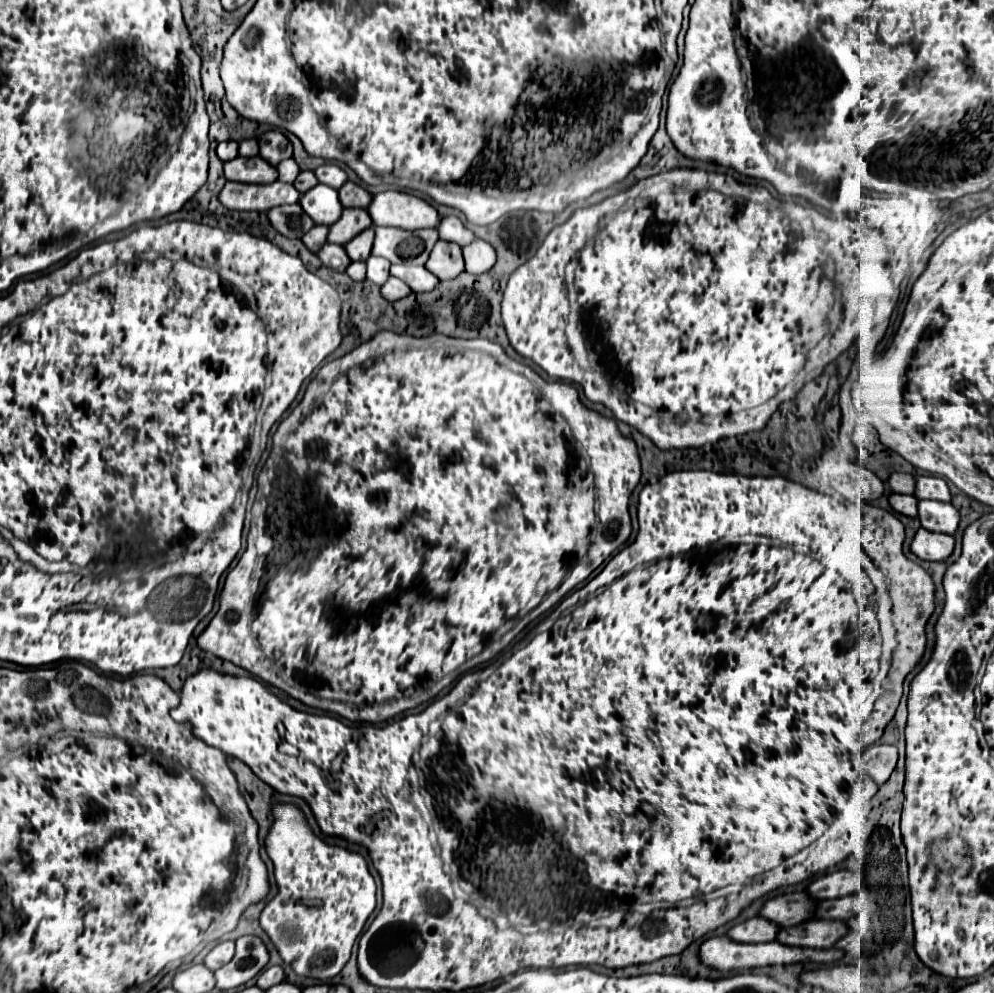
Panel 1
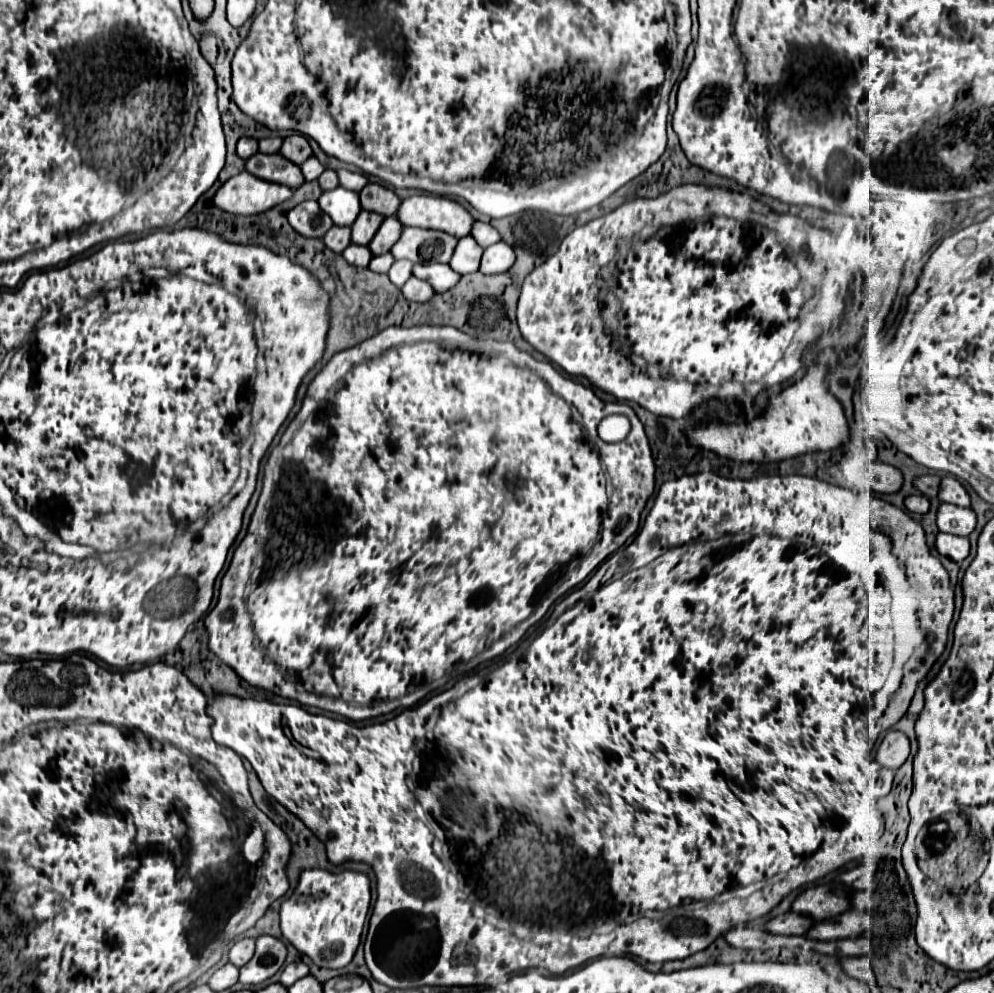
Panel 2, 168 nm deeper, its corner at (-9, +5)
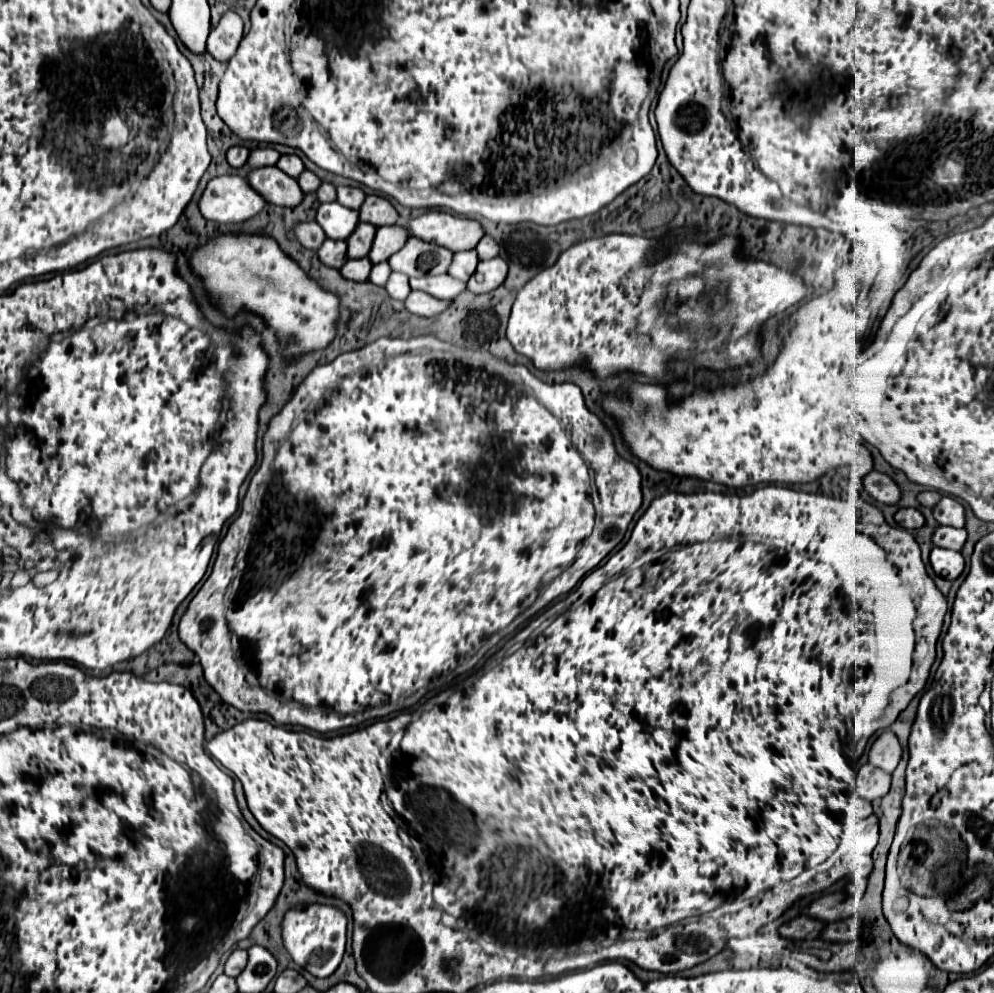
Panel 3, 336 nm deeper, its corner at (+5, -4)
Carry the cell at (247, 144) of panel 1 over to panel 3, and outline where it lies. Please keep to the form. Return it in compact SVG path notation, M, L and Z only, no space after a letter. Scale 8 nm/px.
M265 147L265 149L253 149L247 163L255 169L255 167L275 165L277 161L279 161L279 153L275 149L271 149L271 147Z

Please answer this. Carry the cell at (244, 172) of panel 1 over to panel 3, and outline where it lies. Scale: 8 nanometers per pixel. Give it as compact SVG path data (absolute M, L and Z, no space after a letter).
M277 167L251 169L251 173L247 175L247 181L263 199L267 199L267 203L273 203L273 205L295 207L303 199L303 193L297 181L285 175Z

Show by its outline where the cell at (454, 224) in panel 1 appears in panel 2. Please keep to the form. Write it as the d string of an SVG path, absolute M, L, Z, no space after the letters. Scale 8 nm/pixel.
M475 222L473 230L471 230L471 236L473 236L483 248L487 248L487 246L491 246L491 244L495 244L495 242L501 240L499 232L497 232L491 224L485 224L485 222Z

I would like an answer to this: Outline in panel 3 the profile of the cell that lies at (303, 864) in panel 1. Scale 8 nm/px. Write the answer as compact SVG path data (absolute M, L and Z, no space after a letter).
M323 903L293 907L281 921L281 937L287 953L299 967L309 971L313 977L329 977L335 973L345 953L347 915L341 909Z

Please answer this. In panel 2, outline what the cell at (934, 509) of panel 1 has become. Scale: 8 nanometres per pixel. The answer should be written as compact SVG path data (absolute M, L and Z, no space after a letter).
M941 504L937 512L937 526L941 532L955 536L969 536L975 530L977 518L971 508Z

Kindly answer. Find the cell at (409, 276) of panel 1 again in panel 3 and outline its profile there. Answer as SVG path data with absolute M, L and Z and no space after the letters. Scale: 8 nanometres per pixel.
M430 271L430 275L419 277L419 279L411 277L409 279L409 285L411 285L411 289L425 291L425 293L437 297L437 299L443 299L443 301L453 299L455 295L459 295L463 289L466 289L466 283L449 277L447 271L441 273L441 275L433 275L433 271Z

